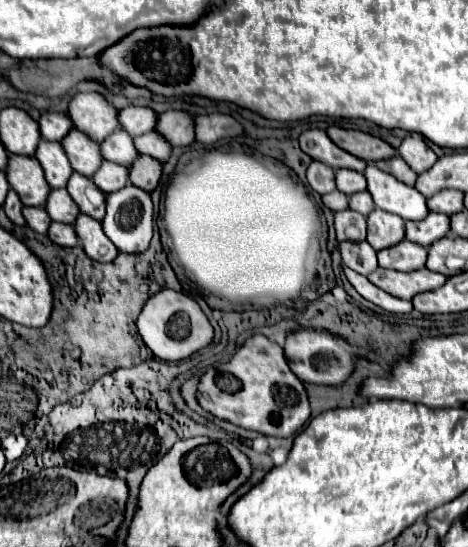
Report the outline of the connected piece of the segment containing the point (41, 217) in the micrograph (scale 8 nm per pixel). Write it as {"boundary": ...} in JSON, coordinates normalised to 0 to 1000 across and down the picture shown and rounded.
{"boundary":[[[47,380],[47,395],[56,402],[56,413],[64,413],[77,428],[98,428],[111,406],[94,380]]]}

